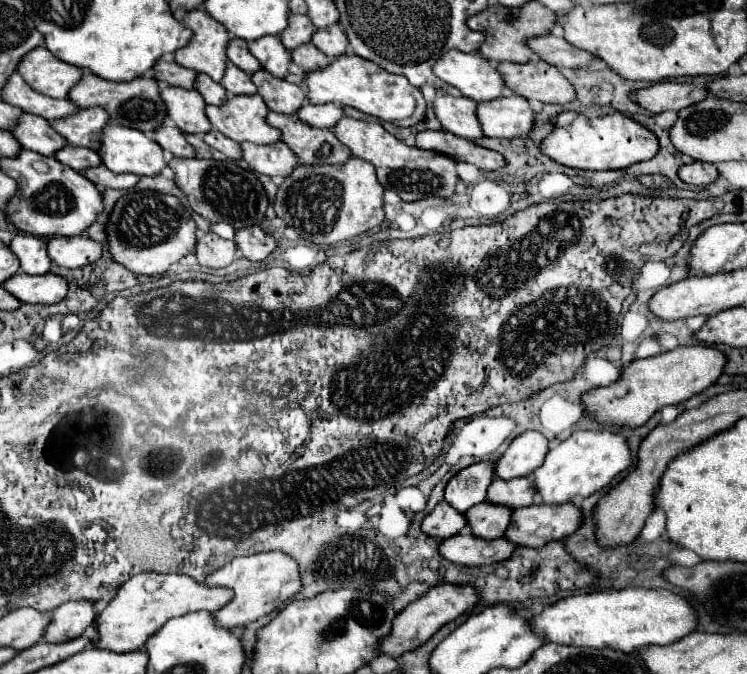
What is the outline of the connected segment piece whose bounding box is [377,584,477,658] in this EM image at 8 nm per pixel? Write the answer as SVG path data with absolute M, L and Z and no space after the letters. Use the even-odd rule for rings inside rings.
M441 584L435 588L429 588L421 598L409 602L393 620L389 638L381 638L381 646L377 648L379 654L391 656L391 658L399 658L405 652L419 648L421 644L425 644L441 626L445 626L447 622L455 620L457 616L461 616L463 612L467 612L469 608L473 608L477 602L477 594L475 590L471 590L469 586L449 586L449 584Z

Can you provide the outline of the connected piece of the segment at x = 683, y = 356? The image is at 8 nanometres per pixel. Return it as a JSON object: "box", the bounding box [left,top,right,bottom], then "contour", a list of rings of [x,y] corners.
{"box":[581,346,725,428],"contour":[[[677,346],[671,352],[657,354],[645,360],[633,360],[623,368],[621,378],[609,386],[593,388],[581,396],[585,414],[601,424],[611,424],[619,428],[639,428],[657,410],[669,404],[687,400],[715,382],[723,370],[725,356],[711,346]]]}

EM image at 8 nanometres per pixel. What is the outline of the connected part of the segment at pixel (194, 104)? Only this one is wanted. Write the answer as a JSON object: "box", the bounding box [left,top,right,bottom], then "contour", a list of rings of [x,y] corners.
{"box":[161,84,211,134],"contour":[[[161,84],[161,98],[167,104],[169,118],[173,118],[183,132],[205,134],[211,130],[209,120],[205,118],[207,102],[197,90],[181,90],[177,86]]]}

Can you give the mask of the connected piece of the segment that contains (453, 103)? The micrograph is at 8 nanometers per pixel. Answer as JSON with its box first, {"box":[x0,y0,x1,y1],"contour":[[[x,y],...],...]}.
{"box":[433,90,483,140],"contour":[[[437,90],[433,110],[443,124],[443,130],[467,140],[483,138],[481,122],[477,122],[477,102],[471,98],[453,96],[449,90]]]}

